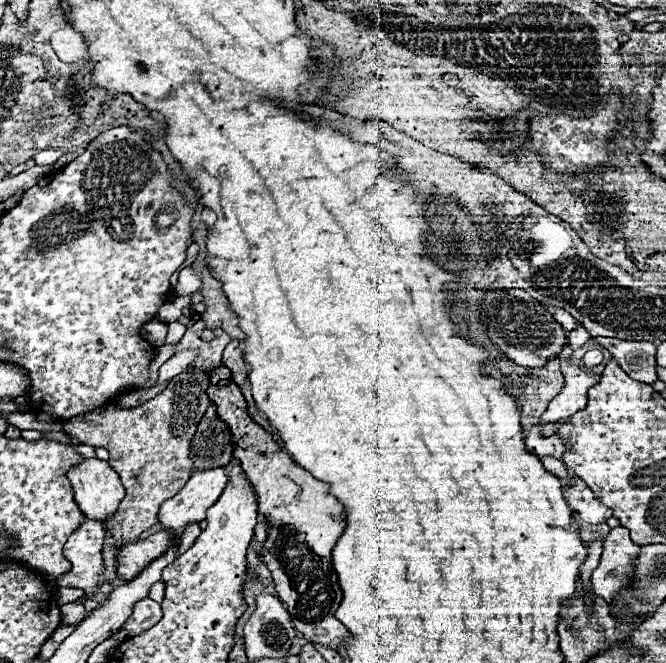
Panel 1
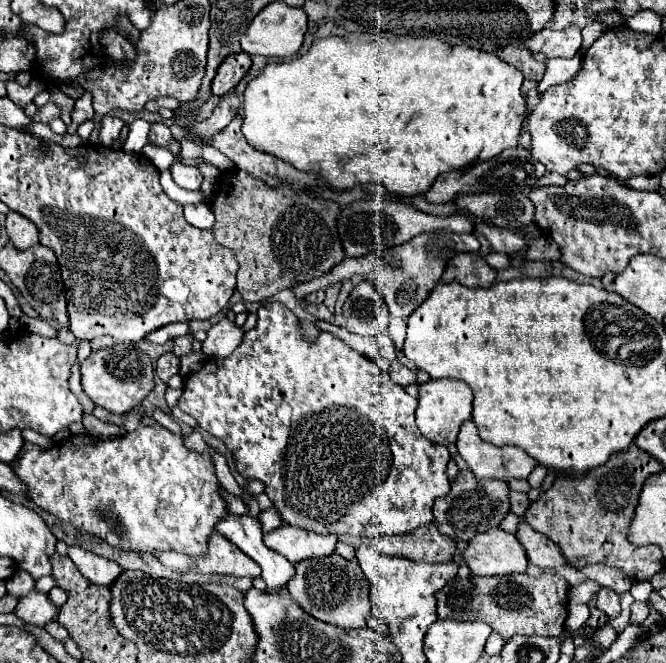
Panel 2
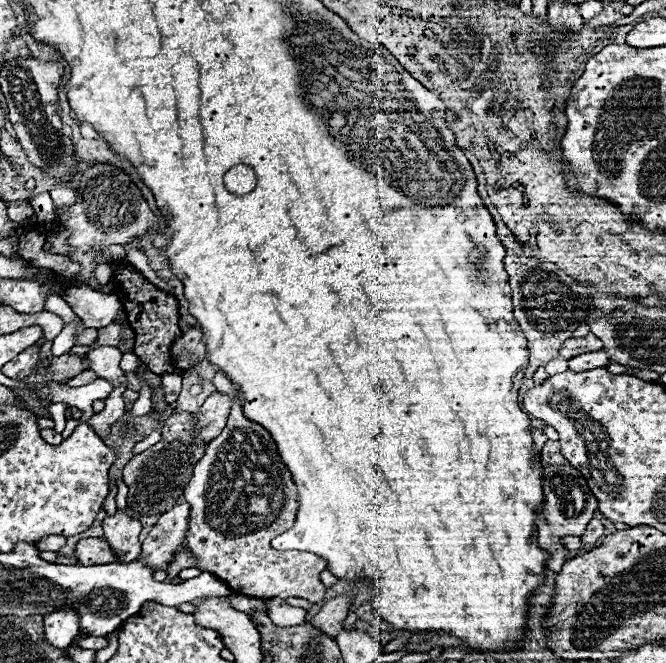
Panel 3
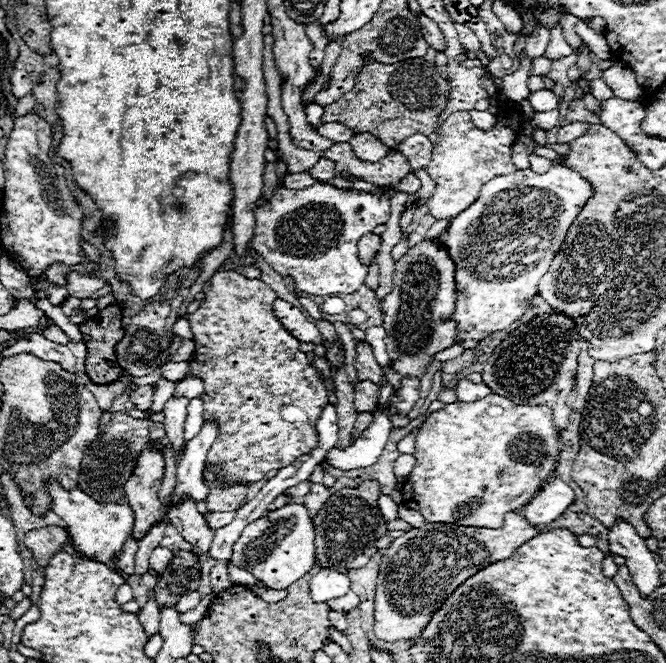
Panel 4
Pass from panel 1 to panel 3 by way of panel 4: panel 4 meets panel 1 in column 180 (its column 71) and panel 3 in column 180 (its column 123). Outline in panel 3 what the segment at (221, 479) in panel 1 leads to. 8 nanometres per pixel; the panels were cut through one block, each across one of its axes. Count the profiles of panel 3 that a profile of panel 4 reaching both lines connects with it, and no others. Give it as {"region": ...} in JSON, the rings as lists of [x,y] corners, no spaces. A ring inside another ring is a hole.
{"region":[[[186,502],[164,512],[148,532],[146,540],[142,542],[138,562],[144,562],[154,572],[168,570],[170,562],[176,558],[180,546],[186,540],[188,522],[190,522],[190,506]]]}

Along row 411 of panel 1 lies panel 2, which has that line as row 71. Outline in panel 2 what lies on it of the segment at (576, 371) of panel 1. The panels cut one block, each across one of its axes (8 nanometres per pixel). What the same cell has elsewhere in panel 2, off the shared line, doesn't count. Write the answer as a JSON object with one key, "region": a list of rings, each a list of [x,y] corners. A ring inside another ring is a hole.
{"region":[[[578,54],[576,58],[564,60],[564,58],[550,58],[546,62],[546,74],[544,80],[538,86],[538,92],[546,92],[552,84],[564,84],[576,78],[576,74],[582,68],[582,56]]]}

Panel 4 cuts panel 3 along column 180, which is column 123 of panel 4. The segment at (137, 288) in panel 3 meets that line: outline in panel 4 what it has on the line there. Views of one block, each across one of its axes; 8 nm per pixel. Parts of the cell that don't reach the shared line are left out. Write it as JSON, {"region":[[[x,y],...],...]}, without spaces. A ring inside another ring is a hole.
{"region":[[[108,306],[100,310],[90,320],[78,324],[78,328],[88,346],[86,354],[88,378],[94,384],[110,384],[118,380],[124,374],[114,354],[116,344],[122,340],[120,306]]]}

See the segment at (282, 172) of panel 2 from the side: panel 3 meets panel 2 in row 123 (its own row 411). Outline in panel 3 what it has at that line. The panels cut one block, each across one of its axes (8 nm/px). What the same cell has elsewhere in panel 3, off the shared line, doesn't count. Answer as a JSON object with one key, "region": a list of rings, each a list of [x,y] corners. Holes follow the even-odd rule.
{"region":[[[240,402],[230,410],[228,424],[222,434],[206,446],[206,454],[194,468],[192,480],[184,488],[184,498],[190,504],[190,530],[186,534],[186,544],[190,546],[194,558],[198,560],[200,570],[216,574],[226,582],[236,594],[250,598],[306,598],[318,602],[324,596],[324,584],[320,582],[320,572],[326,568],[324,560],[312,552],[278,552],[270,548],[270,540],[280,532],[292,528],[298,512],[296,504],[296,486],[292,476],[278,456],[276,444],[270,438],[268,430],[260,424],[244,418]]]}

